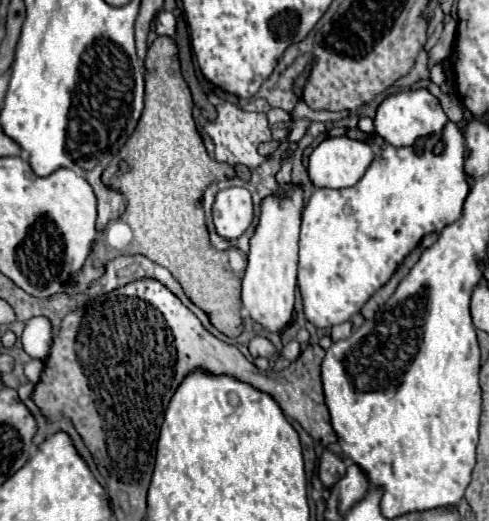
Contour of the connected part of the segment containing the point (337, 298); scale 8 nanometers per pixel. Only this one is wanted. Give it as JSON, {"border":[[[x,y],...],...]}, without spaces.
{"border":[[[449,121],[441,137],[447,145],[443,155],[433,155],[435,139],[427,139],[425,153],[421,157],[415,155],[413,147],[397,149],[383,145],[355,187],[315,189],[311,195],[301,219],[297,283],[303,297],[305,317],[315,327],[333,327],[337,323],[349,321],[355,313],[361,311],[367,299],[389,281],[397,265],[403,263],[409,251],[419,245],[423,235],[441,231],[441,227],[461,219],[461,211],[471,187],[463,169],[463,135],[461,129]]]}

